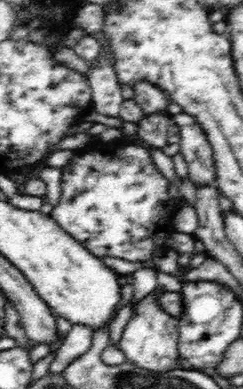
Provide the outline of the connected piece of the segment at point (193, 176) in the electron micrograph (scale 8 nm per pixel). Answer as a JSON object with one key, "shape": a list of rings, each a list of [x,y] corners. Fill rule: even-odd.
{"shape":[[[181,112],[170,116],[178,126],[180,153],[187,162],[188,178],[195,186],[216,186],[216,168],[212,148],[202,126],[188,114]]]}

